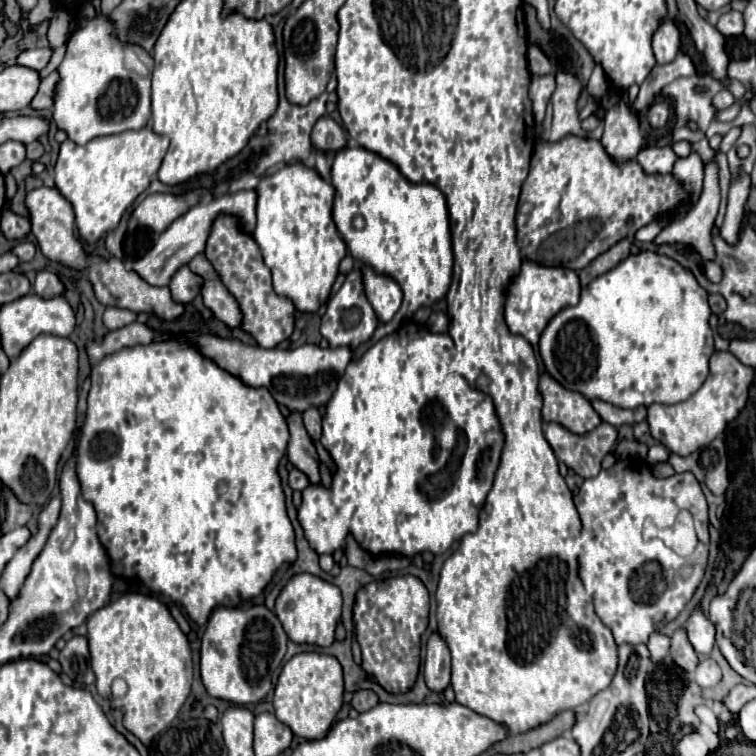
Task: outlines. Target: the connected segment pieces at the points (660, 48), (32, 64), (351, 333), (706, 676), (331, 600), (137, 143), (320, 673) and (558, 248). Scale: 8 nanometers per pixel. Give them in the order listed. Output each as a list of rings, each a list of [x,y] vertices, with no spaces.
[[[670,19],[662,21],[662,25],[658,27],[658,31],[654,35],[654,41],[652,41],[652,47],[654,47],[654,55],[656,55],[658,65],[666,65],[666,63],[674,61],[674,57],[678,55],[680,33]]]
[[[40,47],[40,49],[30,49],[30,51],[24,51],[20,57],[18,57],[18,65],[24,65],[24,67],[30,67],[30,69],[44,69],[52,57],[52,47]]]
[[[356,265],[346,275],[344,285],[328,301],[326,313],[322,315],[322,323],[320,323],[320,333],[328,341],[330,347],[358,347],[358,345],[370,341],[370,337],[374,335],[374,331],[378,327],[378,319],[376,319],[372,305],[366,299],[362,285],[364,285],[362,283],[362,267]]]
[[[702,659],[696,667],[696,683],[700,687],[714,687],[722,679],[722,671],[714,659]]]
[[[300,573],[288,581],[276,599],[276,615],[282,621],[286,635],[294,643],[308,643],[330,647],[334,643],[334,631],[342,615],[342,595],[340,589],[316,575]]]
[[[144,127],[140,131],[124,131],[120,135],[108,135],[108,137],[96,137],[86,145],[76,145],[74,141],[66,139],[60,145],[60,155],[56,161],[56,189],[70,201],[76,215],[76,227],[80,233],[80,239],[84,243],[96,243],[102,235],[114,231],[124,215],[124,211],[134,203],[134,199],[148,189],[150,181],[160,169],[160,163],[166,155],[168,139],[162,135],[156,135],[150,127]]]
[[[322,653],[294,655],[284,667],[274,691],[276,717],[304,739],[324,739],[344,701],[342,667],[336,657]]]
[[[564,137],[562,141],[558,141],[558,145],[550,145],[548,141],[538,141],[536,149],[532,153],[532,161],[530,161],[530,173],[526,177],[526,185],[522,185],[522,195],[520,195],[520,205],[522,203],[530,203],[532,211],[528,215],[518,215],[518,245],[520,245],[520,253],[522,259],[526,261],[534,261],[538,265],[548,265],[548,267],[568,267],[574,271],[580,271],[582,267],[586,267],[594,257],[598,257],[600,253],[604,253],[606,249],[610,249],[610,245],[618,243],[622,237],[636,233],[636,229],[640,229],[642,225],[650,223],[656,215],[668,213],[672,209],[676,209],[682,201],[686,199],[684,189],[678,185],[674,175],[648,175],[642,171],[642,167],[636,161],[626,161],[626,165],[614,165],[614,161],[610,161],[610,157],[606,157],[606,153],[602,153],[602,143],[594,141],[594,139],[584,139],[584,137]]]

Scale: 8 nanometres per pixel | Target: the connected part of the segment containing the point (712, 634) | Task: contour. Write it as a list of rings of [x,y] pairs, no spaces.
[[[694,611],[688,625],[686,625],[690,643],[694,645],[698,655],[710,655],[714,641],[716,641],[716,629],[710,619],[702,615],[702,611]]]

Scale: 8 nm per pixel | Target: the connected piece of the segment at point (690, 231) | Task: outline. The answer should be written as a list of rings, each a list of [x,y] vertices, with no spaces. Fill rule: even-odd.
[[[708,163],[704,167],[704,189],[700,201],[690,209],[690,213],[658,233],[656,243],[686,243],[702,253],[704,259],[714,259],[714,247],[710,245],[710,233],[720,205],[718,189],[718,167]]]

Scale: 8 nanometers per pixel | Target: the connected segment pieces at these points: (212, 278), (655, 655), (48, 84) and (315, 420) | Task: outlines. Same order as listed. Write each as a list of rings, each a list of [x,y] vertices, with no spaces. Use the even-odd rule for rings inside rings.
[[[194,257],[190,261],[190,269],[198,275],[204,277],[204,287],[202,287],[202,297],[204,305],[228,327],[240,327],[242,325],[242,311],[236,301],[236,297],[224,287],[220,277],[216,275],[214,267],[210,261],[204,257]]]
[[[654,631],[650,635],[650,639],[648,639],[648,649],[652,653],[652,659],[658,663],[658,661],[662,661],[668,655],[668,651],[670,651],[670,639],[666,635]]]
[[[52,71],[48,77],[42,79],[42,85],[40,85],[40,89],[38,89],[38,93],[36,93],[34,101],[32,101],[34,109],[52,109],[52,105],[54,105],[54,89],[56,89],[58,81],[60,81],[58,71]]]
[[[316,407],[314,409],[308,409],[302,417],[304,417],[304,425],[306,425],[308,435],[314,441],[320,441],[320,437],[322,437],[322,417],[320,417],[318,409]]]

